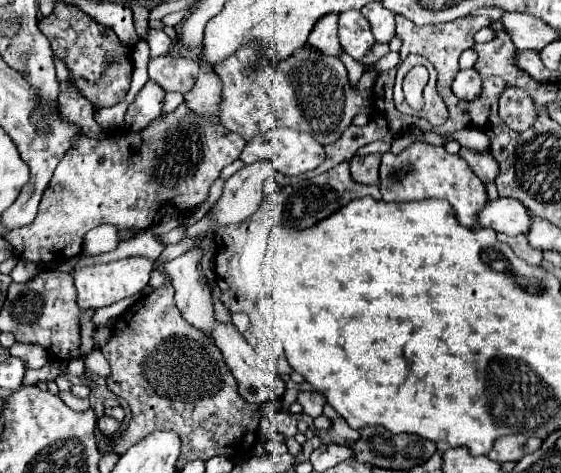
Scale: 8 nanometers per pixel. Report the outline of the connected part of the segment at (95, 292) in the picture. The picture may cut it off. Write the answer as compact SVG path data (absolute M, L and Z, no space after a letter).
M125 257L119 261L111 261L111 263L77 269L73 273L73 279L75 279L77 293L79 293L79 307L99 309L99 307L107 307L115 301L121 301L125 297L133 297L149 285L151 271L153 271L153 261L147 257Z

